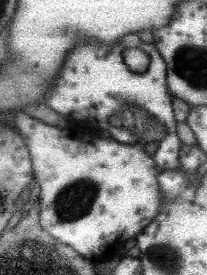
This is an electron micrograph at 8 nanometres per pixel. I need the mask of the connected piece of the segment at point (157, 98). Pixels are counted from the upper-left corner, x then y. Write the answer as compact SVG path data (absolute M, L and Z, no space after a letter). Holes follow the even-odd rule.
M126 34L124 36L124 40L118 40L118 44L116 46L96 46L94 42L88 42L86 46L76 46L70 54L68 54L68 58L66 58L66 62L64 62L64 66L62 66L62 72L60 72L60 76L58 78L54 78L54 82L52 82L52 86L50 86L46 92L44 92L44 103L58 112L58 114L62 114L68 118L71 123L74 122L85 122L90 126L90 122L98 122L98 128L102 128L102 130L108 130L110 134L112 134L111 138L114 140L132 145L137 143L140 138L138 135L134 136L134 134L130 134L128 130L122 130L122 128L114 128L110 122L108 122L108 118L116 112L116 110L120 110L122 106L126 106L126 104L136 104L136 106L128 106L130 108L130 112L146 112L146 126L152 126L152 124L148 124L148 116L152 116L152 118L156 118L156 122L160 123L163 129L166 129L166 134L162 133L162 138L158 140L154 147L152 147L152 158L155 159L156 164L162 170L174 170L180 169L180 160L182 158L182 144L180 144L180 138L178 138L178 134L176 134L176 120L174 120L174 108L172 108L172 98L170 98L170 94L168 94L168 89L166 88L166 60L163 58L163 55L159 53L158 48L152 44L148 44L142 41L142 38L138 36L138 34ZM126 48L138 48L138 50L142 50L148 54L150 58L150 68L144 72L144 74L134 74L134 72L130 72L128 70L128 66L124 64L124 58L122 58L122 54L124 54L124 50Z

